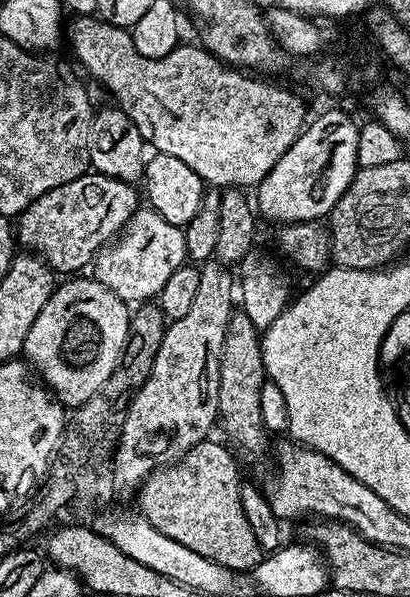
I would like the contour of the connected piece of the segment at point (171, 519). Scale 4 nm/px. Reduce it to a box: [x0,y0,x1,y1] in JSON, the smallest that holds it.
[137,438,265,570]

